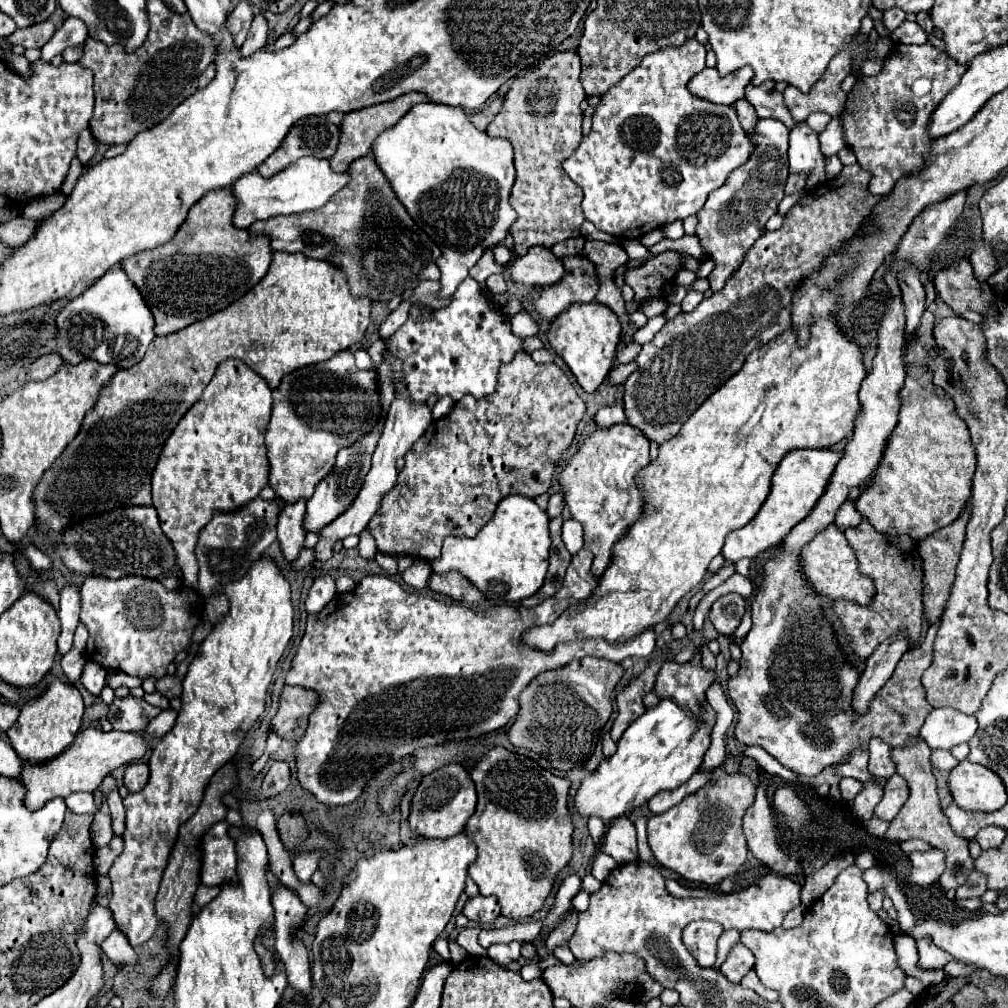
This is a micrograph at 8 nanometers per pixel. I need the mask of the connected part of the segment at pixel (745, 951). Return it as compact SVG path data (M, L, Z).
M737 942L737 944L731 948L727 960L723 962L721 974L723 974L729 982L739 984L741 978L753 968L753 964L755 964L753 952L751 952L747 946L743 946L741 942Z

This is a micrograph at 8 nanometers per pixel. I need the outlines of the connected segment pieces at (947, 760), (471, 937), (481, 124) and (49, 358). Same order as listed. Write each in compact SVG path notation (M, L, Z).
M931 750L931 764L939 770L951 770L959 764L959 760L949 750Z
M471 924L471 926L467 926L467 928L463 928L461 932L459 932L459 936L457 936L457 942L469 952L469 954L477 954L477 934L479 934L479 926L475 926L475 924Z
M497 97L491 104L483 106L479 112L471 114L471 122L479 128L479 130L485 130L487 124L495 118L495 114L501 110L505 97Z
M57 352L45 354L45 356L37 358L37 360L29 366L27 378L29 378L29 380L45 380L45 378L53 376L53 374L59 370L61 364L63 364L63 358L61 358Z

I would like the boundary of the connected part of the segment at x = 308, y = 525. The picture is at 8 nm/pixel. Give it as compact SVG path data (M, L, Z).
M379 420L377 424L377 432L365 436L363 440L359 440L357 444L349 446L349 448L343 448L339 454L337 454L337 462L335 462L335 468L331 472L331 482L323 480L321 484L317 484L315 488L315 494L313 498L307 500L307 510L305 510L305 530L307 532L317 532L321 528L325 528L327 524L331 524L339 514L345 512L345 508L349 508L355 500L355 496L359 494L361 486L363 486L363 480L371 468L371 454L373 454L373 448L377 446L377 436L381 436L381 428L383 428L383 420Z

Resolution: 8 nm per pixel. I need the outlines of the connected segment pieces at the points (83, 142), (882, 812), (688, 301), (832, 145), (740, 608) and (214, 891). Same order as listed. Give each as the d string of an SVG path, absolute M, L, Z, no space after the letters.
M89 130L81 132L79 136L79 142L77 142L77 158L83 162L83 164L89 164L89 160L95 156L97 152L97 142L95 138L91 136Z
M895 774L893 778L887 780L885 794L883 794L881 802L875 808L875 814L883 820L893 820L897 816L897 812L901 810L901 806L905 804L907 796L909 796L907 782L899 774Z
M689 292L689 294L683 298L683 302L681 302L683 312L691 312L701 300L703 300L703 294L701 294L701 292Z
M833 118L825 130L819 134L821 138L821 150L825 156L833 156L837 154L843 146L845 146L845 140L843 140L843 122L837 118Z
M725 594L719 600L715 600L715 604L711 606L711 612L709 612L709 618L711 618L715 630L723 636L731 636L737 630L737 626L741 624L745 606L747 606L747 600L739 594Z
M203 884L203 886L197 890L195 904L197 904L197 906L205 906L205 904L209 904L217 894L219 894L219 888L217 888L217 886L215 886L215 888L209 888L209 886Z

